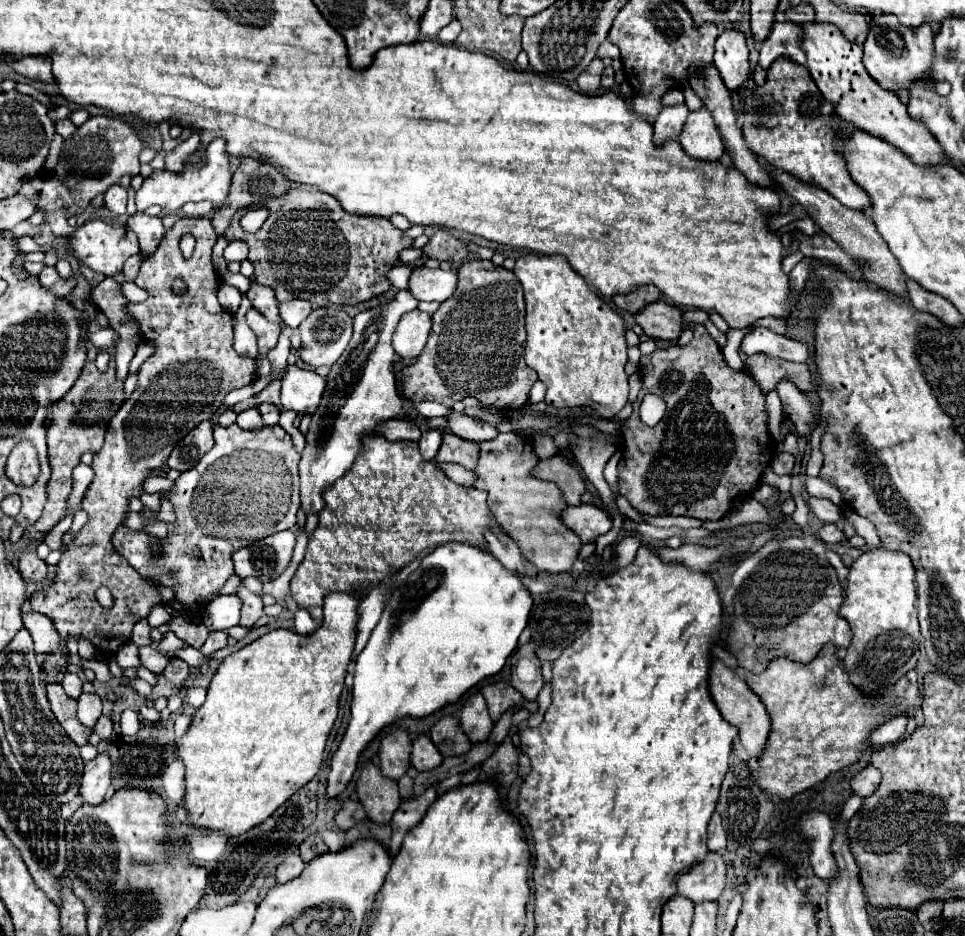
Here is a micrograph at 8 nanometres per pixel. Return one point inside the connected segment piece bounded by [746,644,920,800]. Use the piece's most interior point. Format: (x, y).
(820, 722)

